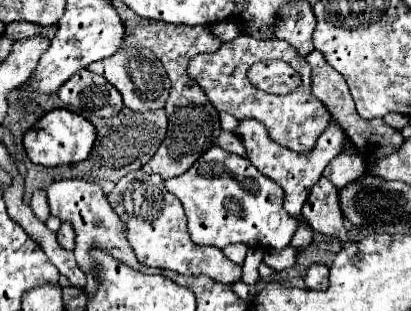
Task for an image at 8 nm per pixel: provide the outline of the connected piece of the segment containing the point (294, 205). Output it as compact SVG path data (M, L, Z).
M244 118L244 120L240 120L240 124L238 124L238 128L236 128L236 134L238 134L238 138L242 140L242 144L244 144L244 148L246 148L248 160L250 160L264 176L268 176L270 180L274 180L276 184L280 184L280 186L284 188L284 194L286 194L286 196L284 196L284 210L298 220L298 230L296 230L296 234L294 234L294 238L292 238L292 242L290 242L290 246L296 248L296 250L308 248L310 242L312 242L312 228L304 222L304 218L300 216L300 210L302 210L302 206L304 206L304 202L306 202L306 198L308 198L310 188L314 186L314 182L322 176L322 172L324 172L324 168L330 164L330 160L332 160L334 156L338 156L340 146L344 144L344 132L342 132L338 126L332 126L332 124L330 124L330 126L320 134L316 146L314 146L310 152L298 152L298 154L296 154L294 150L290 150L290 148L284 148L284 146L276 144L276 142L268 136L264 124L260 124L256 118Z

